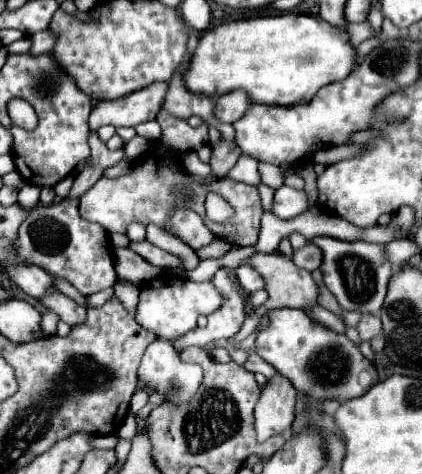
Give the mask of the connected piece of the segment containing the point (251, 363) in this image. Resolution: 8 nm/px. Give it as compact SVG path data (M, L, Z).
M254 351L250 353L248 361L244 363L244 369L248 369L250 373L262 373L262 375L266 375L266 379L270 379L270 377L274 377L274 375L276 375L276 369L274 369L272 365L264 363L260 357L256 357L256 353L254 353Z

